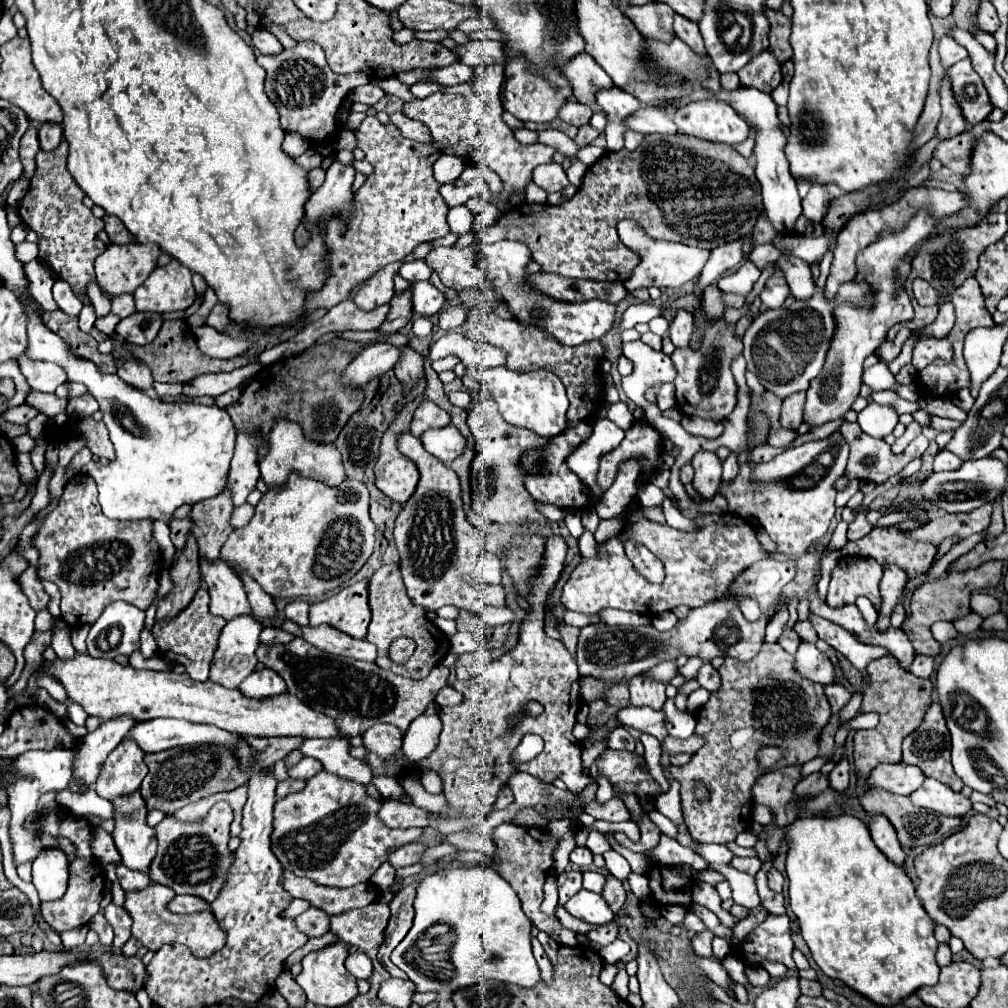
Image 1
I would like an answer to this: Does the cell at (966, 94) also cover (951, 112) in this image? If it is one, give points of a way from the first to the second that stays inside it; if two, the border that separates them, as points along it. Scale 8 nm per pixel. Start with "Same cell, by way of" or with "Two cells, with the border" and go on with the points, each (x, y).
Two cells, with the border (946, 78), (949, 78), (951, 80), (952, 92), (955, 94), (956, 102), (959, 103), (960, 110), (962, 110), (964, 118), (968, 121), (969, 125)

